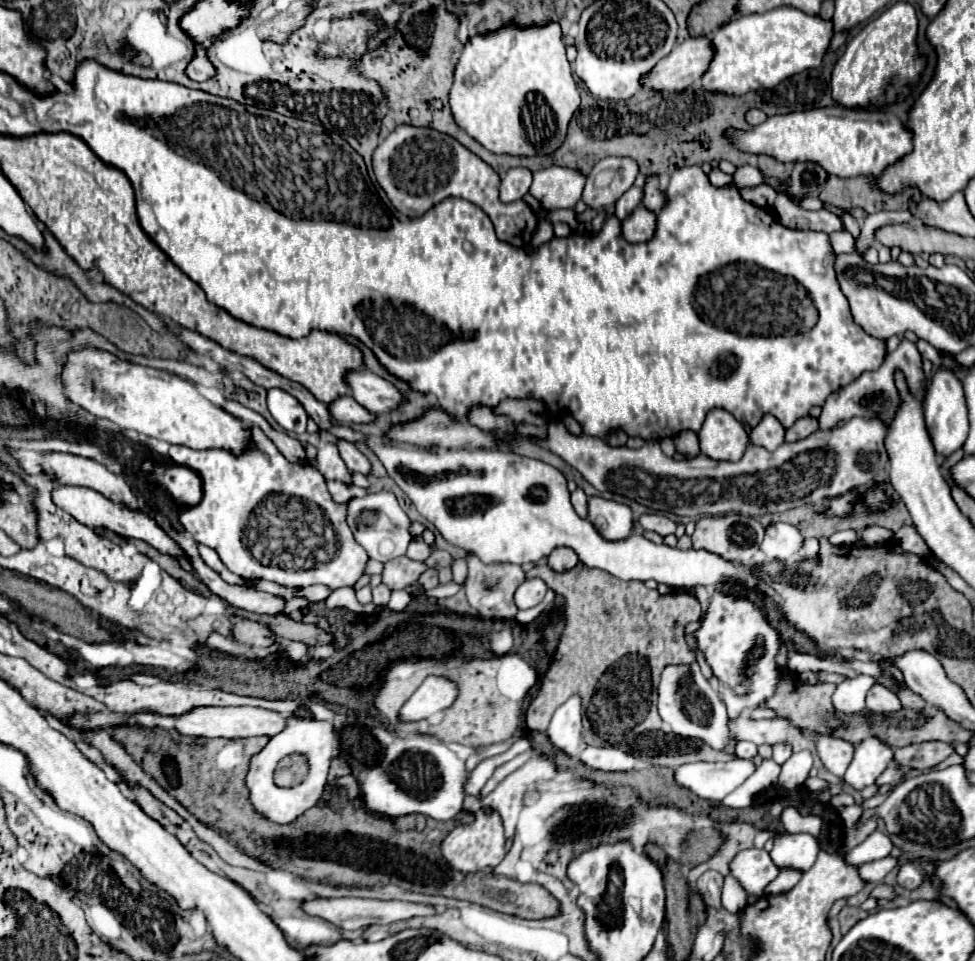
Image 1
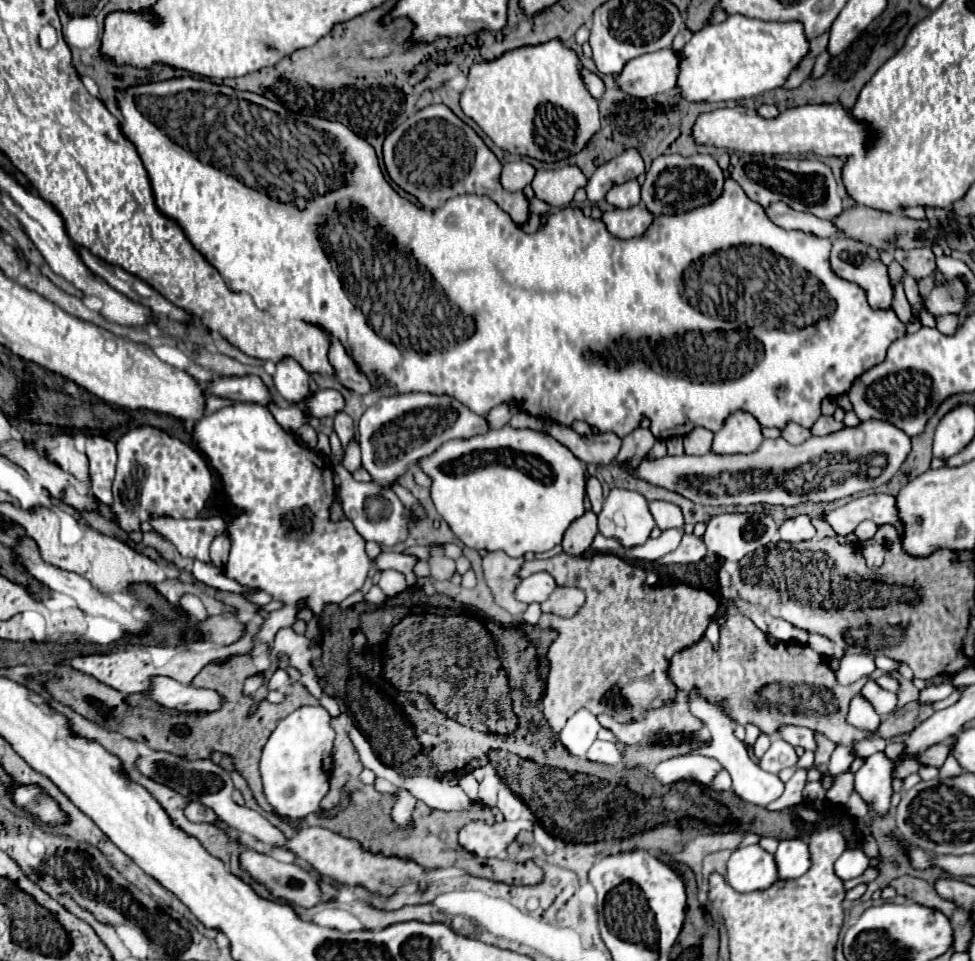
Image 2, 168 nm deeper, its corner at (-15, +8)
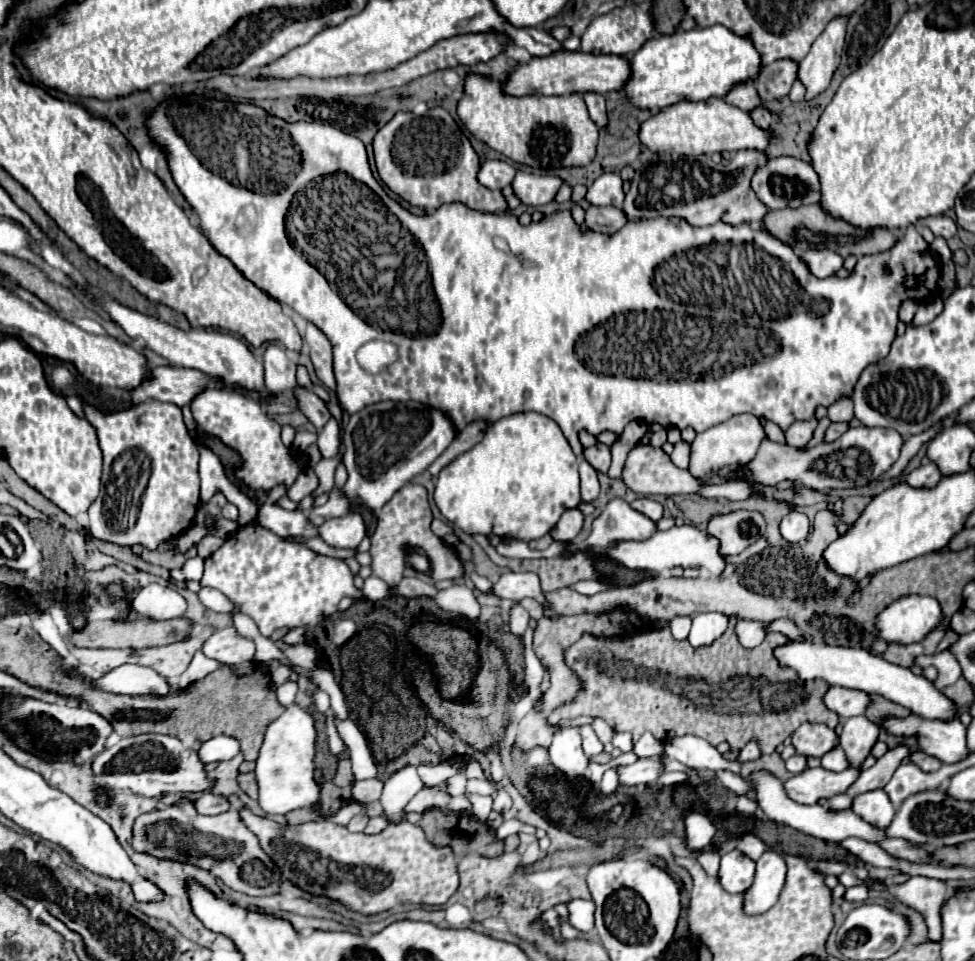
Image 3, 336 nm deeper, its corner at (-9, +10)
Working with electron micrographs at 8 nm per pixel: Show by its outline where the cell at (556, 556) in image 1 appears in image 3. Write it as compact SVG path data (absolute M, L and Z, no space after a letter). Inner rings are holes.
M570 508L570 510L566 510L566 514L562 514L562 518L558 520L558 526L554 526L550 536L558 542L568 542L580 532L582 520L584 520L582 512L578 508Z

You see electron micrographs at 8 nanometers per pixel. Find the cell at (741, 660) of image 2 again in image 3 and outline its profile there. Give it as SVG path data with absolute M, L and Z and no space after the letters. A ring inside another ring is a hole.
M730 618L728 630L710 646L694 648L688 640L676 640L670 628L654 628L644 630L642 634L632 634L630 638L594 638L592 634L584 634L574 646L570 646L564 654L566 666L578 674L582 682L582 690L578 690L576 698L568 704L562 704L552 712L552 720L560 718L578 718L578 716L600 716L604 718L616 732L630 732L634 742L648 730L660 742L694 734L718 746L722 740L730 744L732 752L738 752L742 744L756 738L762 746L764 754L772 754L784 738L792 736L792 732L802 722L818 722L828 728L836 728L838 714L826 710L822 696L828 690L828 684L822 680L802 682L794 670L780 668L774 658L774 646L786 642L780 632L768 632L764 642L756 648L742 648L738 636L734 634L736 618Z

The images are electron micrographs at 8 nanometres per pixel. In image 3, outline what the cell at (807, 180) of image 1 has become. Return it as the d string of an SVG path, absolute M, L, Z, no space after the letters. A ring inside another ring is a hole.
M788 156L772 158L764 168L756 170L756 174L752 178L752 190L772 210L798 208L802 204L820 202L820 182L818 182L818 174L814 172L814 168L804 160L796 160L796 158L788 158Z

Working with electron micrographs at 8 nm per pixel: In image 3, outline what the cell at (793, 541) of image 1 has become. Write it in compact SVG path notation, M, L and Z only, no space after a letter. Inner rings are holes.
M794 510L794 512L790 512L788 516L782 518L780 534L788 542L802 542L808 536L808 530L810 530L808 516L798 512L798 510Z

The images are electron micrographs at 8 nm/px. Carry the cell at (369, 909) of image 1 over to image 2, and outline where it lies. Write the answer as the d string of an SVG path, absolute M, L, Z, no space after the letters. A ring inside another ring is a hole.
M250 848L242 852L240 864L242 864L242 868L246 868L258 882L266 884L268 890L270 890L274 896L286 900L288 904L296 904L296 906L302 906L302 908L314 908L314 906L320 906L320 904L330 902L330 898L322 894L322 890L320 890L318 882L312 878L312 874L306 872L304 868L296 866L296 864L280 862L280 860L268 856L268 854L260 854L260 852L254 852L254 850L250 850Z

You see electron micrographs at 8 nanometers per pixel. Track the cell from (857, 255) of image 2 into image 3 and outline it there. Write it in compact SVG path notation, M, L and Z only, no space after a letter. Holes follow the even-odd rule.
M808 250L800 258L816 278L828 278L842 268L842 258L832 250Z

